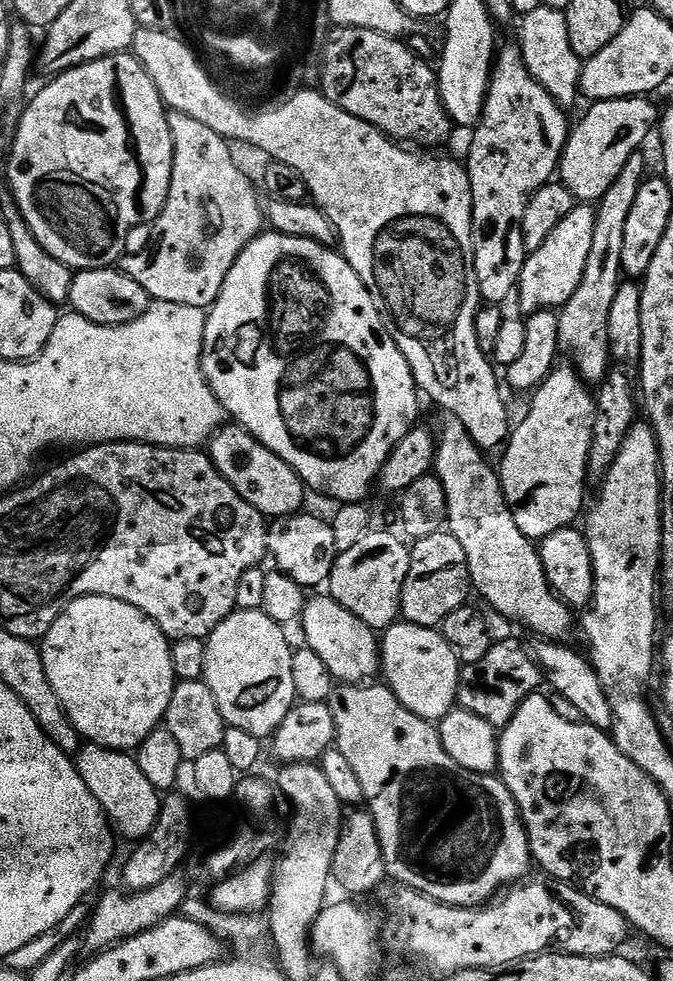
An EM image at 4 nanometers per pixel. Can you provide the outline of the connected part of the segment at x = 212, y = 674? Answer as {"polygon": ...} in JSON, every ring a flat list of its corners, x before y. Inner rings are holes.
{"polygon":[[262,610,232,612,206,638,204,683,210,686,229,728,247,730,261,738,276,735,282,718,297,703,290,671,293,650,286,644,283,626]]}

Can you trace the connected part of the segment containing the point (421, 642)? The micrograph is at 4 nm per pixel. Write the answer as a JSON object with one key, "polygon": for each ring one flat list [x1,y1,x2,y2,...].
{"polygon":[[397,622,383,629,380,640,380,667,383,679,402,702,423,720,439,722,453,711,462,663,457,651,437,629]]}

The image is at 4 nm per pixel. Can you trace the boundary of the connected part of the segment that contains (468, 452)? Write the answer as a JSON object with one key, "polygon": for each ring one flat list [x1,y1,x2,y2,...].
{"polygon":[[450,415,443,417,444,421,438,428,436,442,436,462,434,475,442,484,446,492,446,506,448,507,447,531,458,538,462,550,466,554,468,563,468,579,471,587,485,601,487,607,493,608,498,615,502,615,513,625,521,624,532,632,537,632,540,638,548,642,564,642,572,632,573,609,560,601,559,596,548,587,546,570,542,566,540,549,533,541,529,540,522,530,518,530,518,522,514,522,512,507,506,502,504,488,500,485,500,474,495,467,488,465,485,453,466,434,466,426,458,422,458,418]]}

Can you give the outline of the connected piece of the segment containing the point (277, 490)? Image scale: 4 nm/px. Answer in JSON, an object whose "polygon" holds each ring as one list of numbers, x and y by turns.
{"polygon":[[232,422,221,428,212,437,206,451,222,478,226,478,226,482,234,486,237,494,250,502,250,506,254,506,254,510,258,510,266,518,294,516,303,509,300,507,304,504,306,485,300,475,239,424]]}

